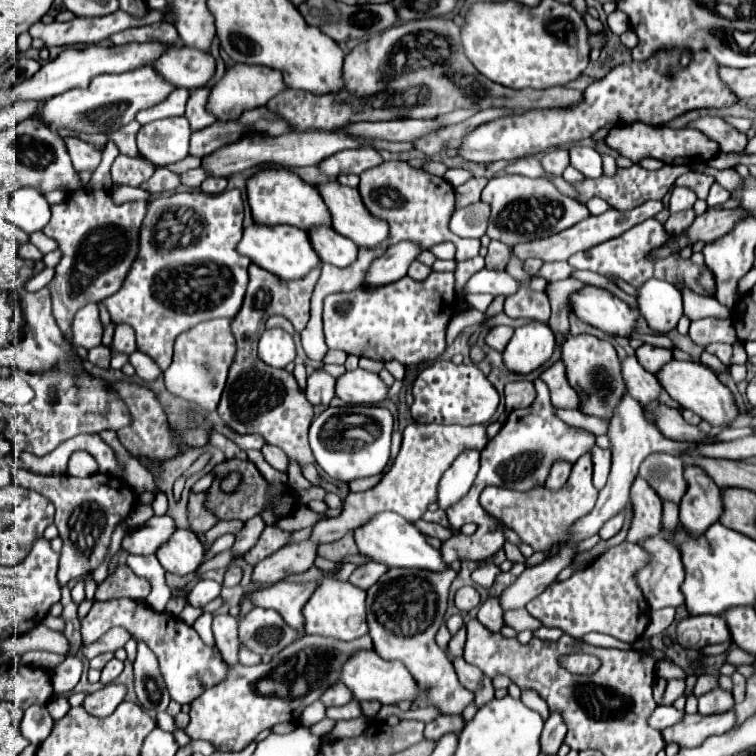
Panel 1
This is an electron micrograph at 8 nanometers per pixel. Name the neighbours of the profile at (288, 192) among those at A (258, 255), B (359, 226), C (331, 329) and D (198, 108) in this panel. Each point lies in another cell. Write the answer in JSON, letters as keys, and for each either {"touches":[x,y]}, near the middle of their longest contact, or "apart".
{"A":{"touches":[282,224]},"B":{"touches":[324,203]},"C":"apart","D":"apart"}

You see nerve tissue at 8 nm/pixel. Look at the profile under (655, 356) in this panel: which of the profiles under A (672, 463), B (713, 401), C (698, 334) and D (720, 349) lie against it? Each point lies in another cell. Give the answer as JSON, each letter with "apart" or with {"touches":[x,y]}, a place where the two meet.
{"A":"apart","B":{"touches":[663,365]},"C":"apart","D":"apart"}

